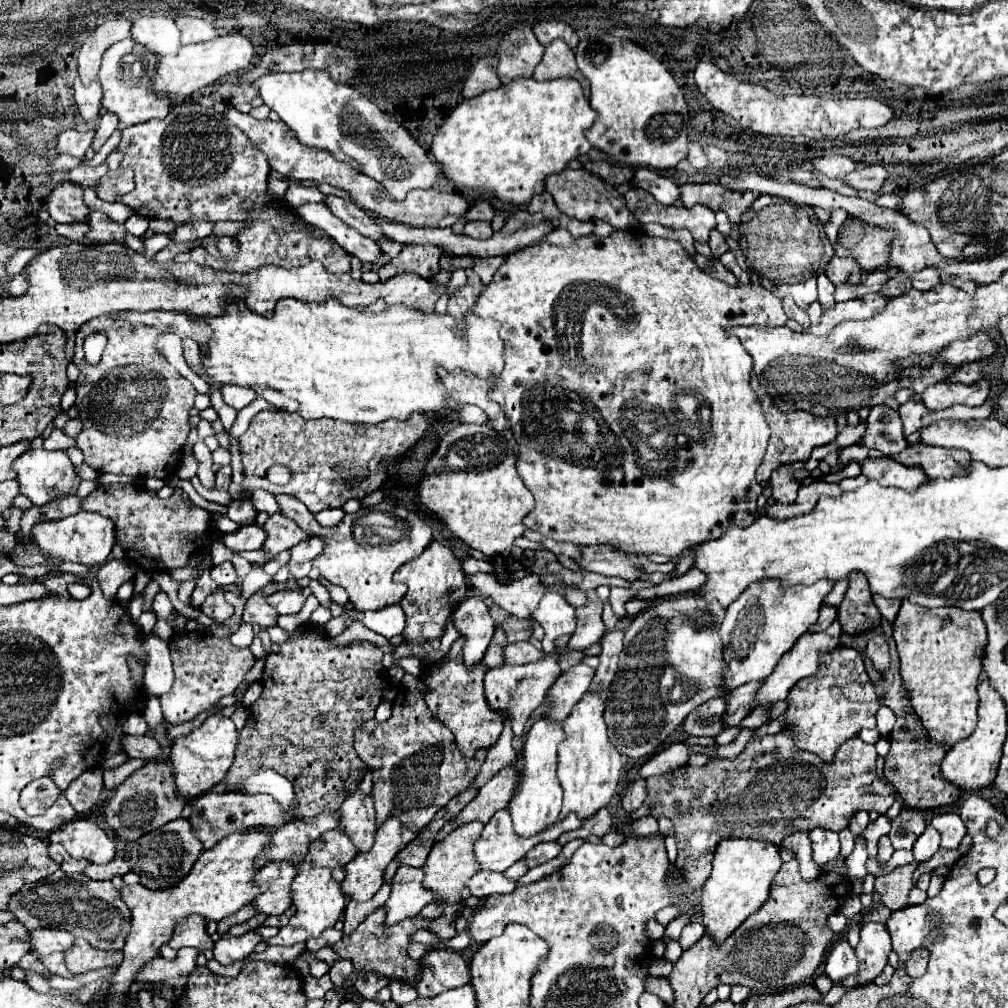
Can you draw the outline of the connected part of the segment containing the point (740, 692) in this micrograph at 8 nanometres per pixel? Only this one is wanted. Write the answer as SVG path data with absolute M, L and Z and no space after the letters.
M760 681L746 683L746 685L742 685L730 693L726 711L722 713L722 725L724 727L736 727L750 713L750 705L754 703L754 693L758 691L760 685L762 685Z

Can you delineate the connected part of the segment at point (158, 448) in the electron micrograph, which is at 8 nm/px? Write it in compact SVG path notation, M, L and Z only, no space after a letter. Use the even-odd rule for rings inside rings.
M114 317L90 319L90 323L84 323L76 333L74 365L80 369L80 377L76 379L76 407L80 413L78 417L84 423L84 429L76 437L76 443L84 453L84 463L88 463L98 473L116 473L134 479L170 479L176 473L174 467L182 459L182 447L190 433L188 417L190 409L194 407L196 389L178 371L174 371L164 355L156 351L156 341L160 335L162 331L156 331L152 327L134 327L132 323ZM92 333L104 333L108 337L108 345L98 365L90 365L82 353L84 339Z

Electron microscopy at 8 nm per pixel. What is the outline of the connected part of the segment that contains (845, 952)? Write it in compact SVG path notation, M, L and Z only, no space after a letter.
M840 939L840 941L832 943L832 947L828 951L828 957L826 957L826 963L824 963L824 969L826 969L826 975L834 983L844 979L846 975L854 975L856 973L858 959L856 959L856 953L848 945L846 939Z

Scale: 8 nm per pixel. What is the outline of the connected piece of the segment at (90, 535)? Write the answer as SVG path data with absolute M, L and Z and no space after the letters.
M76 513L72 517L50 521L50 523L36 523L32 529L34 543L38 549L48 557L48 565L60 565L64 561L84 563L88 567L98 567L106 563L116 539L114 539L114 525L110 519L98 515L98 513Z

